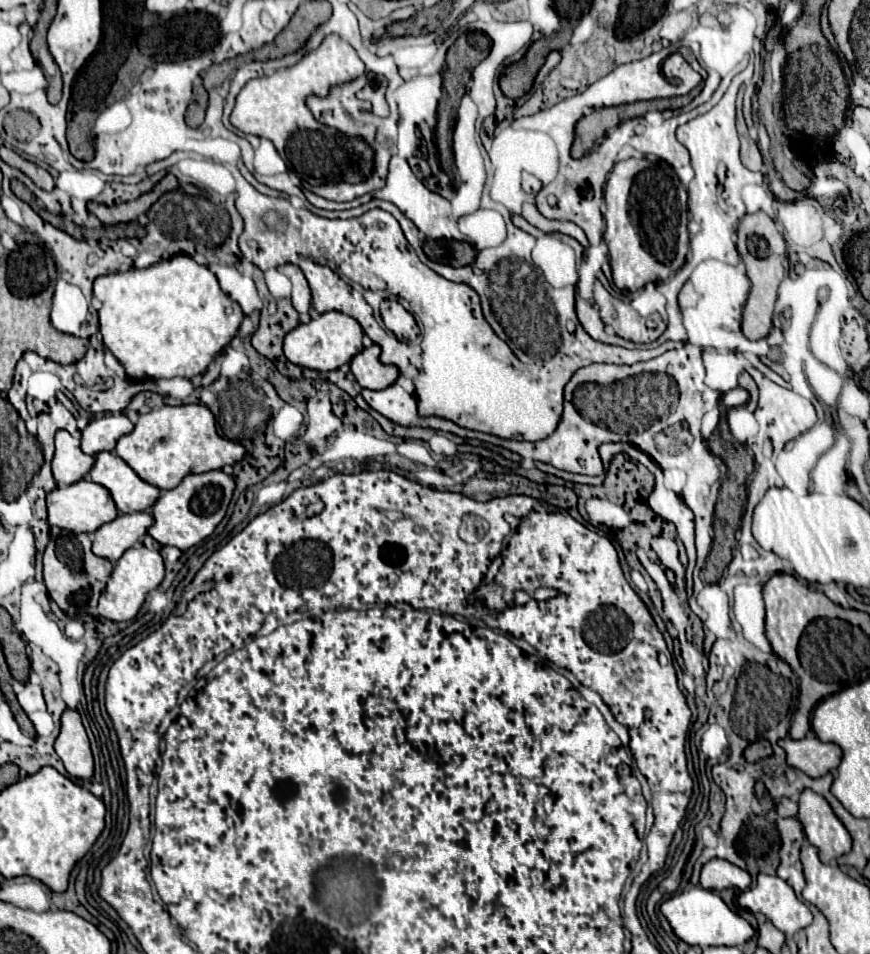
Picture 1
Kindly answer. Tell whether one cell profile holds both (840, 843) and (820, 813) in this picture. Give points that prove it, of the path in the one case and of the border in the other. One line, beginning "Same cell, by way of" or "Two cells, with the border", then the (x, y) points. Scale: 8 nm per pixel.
Same cell, by way of (840, 831)

